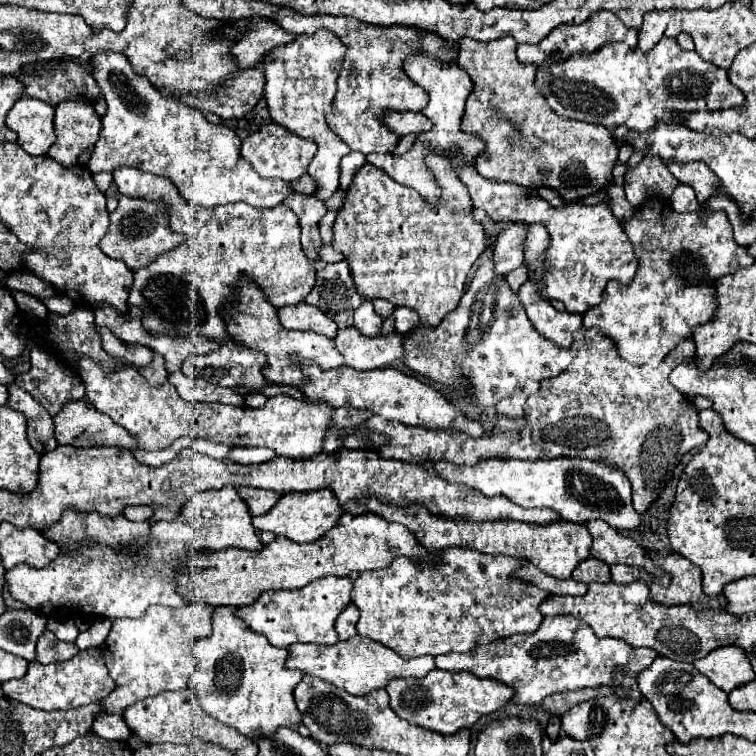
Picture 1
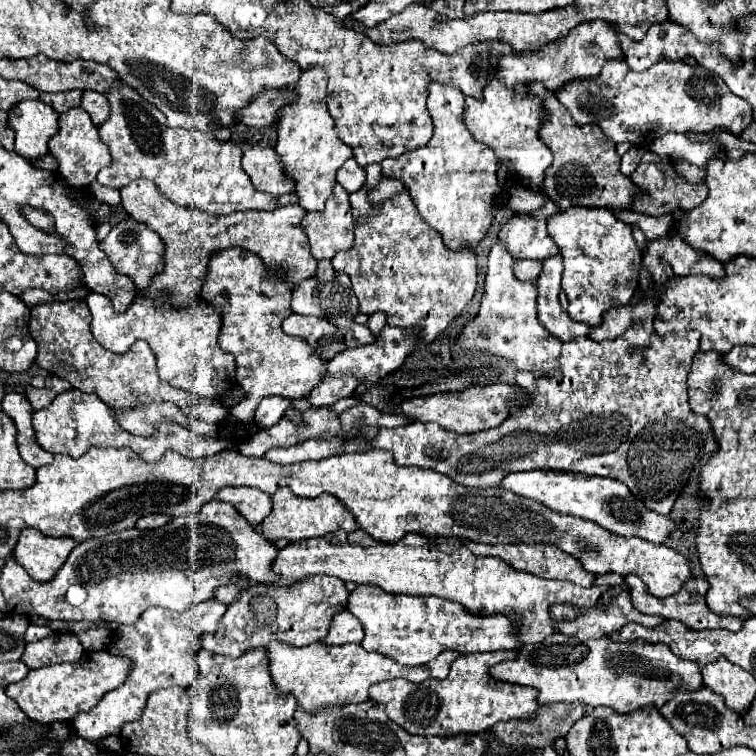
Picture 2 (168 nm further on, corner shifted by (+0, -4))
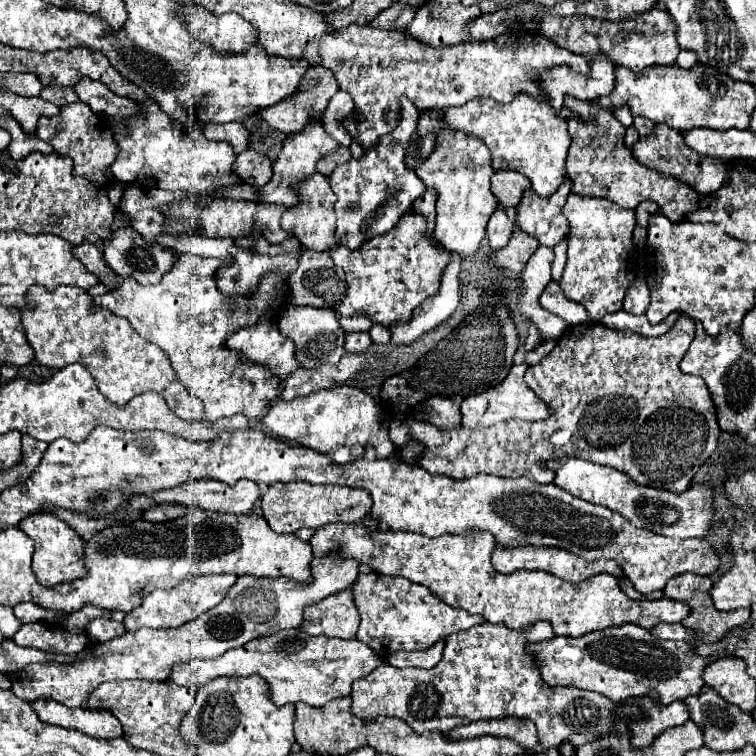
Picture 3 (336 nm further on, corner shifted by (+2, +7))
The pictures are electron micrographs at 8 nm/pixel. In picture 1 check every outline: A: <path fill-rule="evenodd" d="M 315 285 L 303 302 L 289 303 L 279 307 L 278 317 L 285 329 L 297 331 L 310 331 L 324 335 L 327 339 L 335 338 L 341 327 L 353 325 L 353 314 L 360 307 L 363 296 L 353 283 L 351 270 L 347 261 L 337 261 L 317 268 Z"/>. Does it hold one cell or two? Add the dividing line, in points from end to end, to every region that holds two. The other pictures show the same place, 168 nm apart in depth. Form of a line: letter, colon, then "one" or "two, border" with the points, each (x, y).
A: two, border (303, 302), (309, 303), (321, 310), (340, 327)

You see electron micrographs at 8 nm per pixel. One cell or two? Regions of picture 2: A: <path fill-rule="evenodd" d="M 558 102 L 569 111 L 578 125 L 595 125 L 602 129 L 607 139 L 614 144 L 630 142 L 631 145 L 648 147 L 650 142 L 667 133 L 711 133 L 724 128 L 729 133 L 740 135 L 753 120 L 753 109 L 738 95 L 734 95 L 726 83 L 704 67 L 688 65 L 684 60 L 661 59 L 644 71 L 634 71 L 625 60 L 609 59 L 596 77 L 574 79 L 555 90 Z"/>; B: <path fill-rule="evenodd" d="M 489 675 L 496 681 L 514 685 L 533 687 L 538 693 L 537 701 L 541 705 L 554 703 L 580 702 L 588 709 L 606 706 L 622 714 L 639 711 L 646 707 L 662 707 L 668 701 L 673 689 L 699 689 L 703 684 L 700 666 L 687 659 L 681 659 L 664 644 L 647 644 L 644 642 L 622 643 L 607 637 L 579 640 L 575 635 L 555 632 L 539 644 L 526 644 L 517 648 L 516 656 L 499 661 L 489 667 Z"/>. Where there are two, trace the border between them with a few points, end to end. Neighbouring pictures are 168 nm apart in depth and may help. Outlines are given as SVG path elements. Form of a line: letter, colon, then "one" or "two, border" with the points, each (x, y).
A: one
B: one

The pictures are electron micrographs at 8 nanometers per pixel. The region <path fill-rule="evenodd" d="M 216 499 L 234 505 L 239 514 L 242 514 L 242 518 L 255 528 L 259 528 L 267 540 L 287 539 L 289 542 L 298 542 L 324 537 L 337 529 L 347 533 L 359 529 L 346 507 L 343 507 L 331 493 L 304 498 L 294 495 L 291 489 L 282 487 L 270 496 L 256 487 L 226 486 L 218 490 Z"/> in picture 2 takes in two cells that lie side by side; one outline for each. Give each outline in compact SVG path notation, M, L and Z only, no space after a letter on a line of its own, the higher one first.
M226 486L218 490L216 499L227 501L242 514L250 525L260 528L262 521L272 511L272 496L256 487Z
M282 487L271 496L273 501L272 511L262 521L259 528L267 540L287 539L289 542L298 542L310 538L324 537L337 529L347 533L359 529L346 507L343 507L337 497L334 497L331 493L321 493L318 497L304 498L294 495L291 489Z

